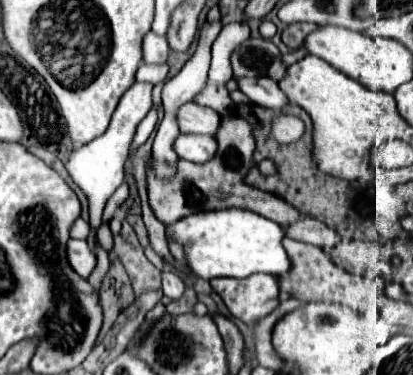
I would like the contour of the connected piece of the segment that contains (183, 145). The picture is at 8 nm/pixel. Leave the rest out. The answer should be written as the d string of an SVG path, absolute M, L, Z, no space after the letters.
M178 135L174 141L174 151L180 159L192 161L192 163L206 163L216 153L216 141L214 137L206 135Z

